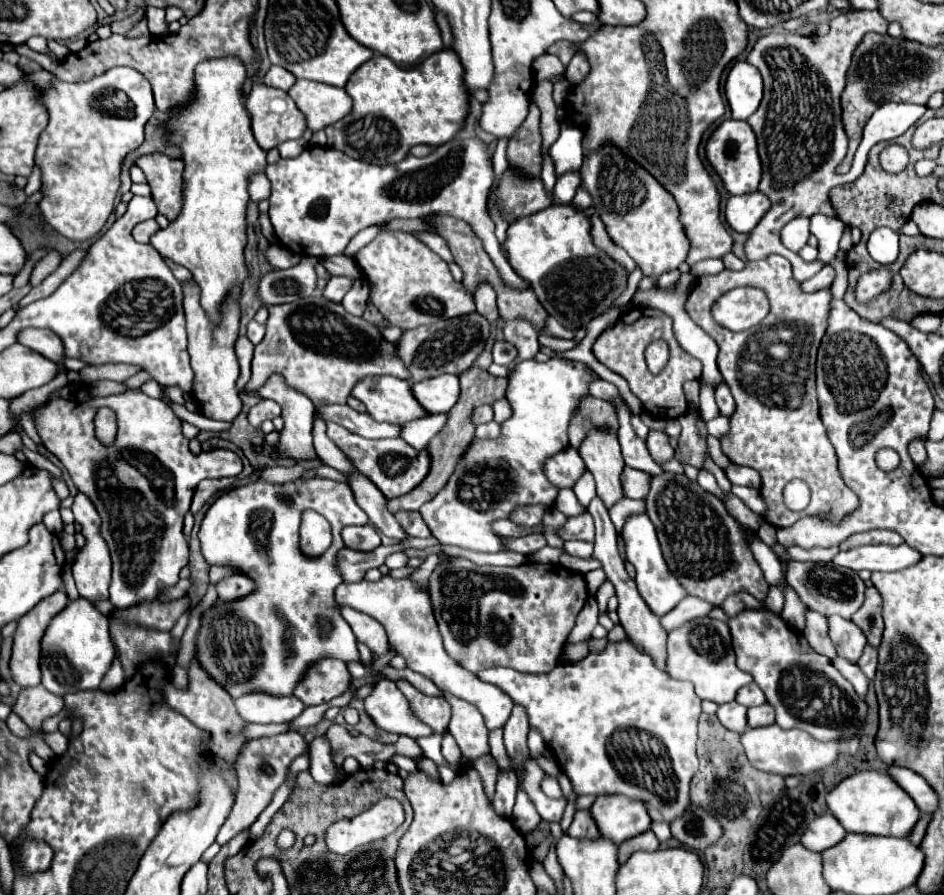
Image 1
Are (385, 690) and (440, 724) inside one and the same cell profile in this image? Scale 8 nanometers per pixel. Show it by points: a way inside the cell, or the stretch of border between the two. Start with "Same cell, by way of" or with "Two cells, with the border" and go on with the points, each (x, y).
Two cells, with the border (396, 682), (398, 689), (410, 701), (410, 705), (418, 719), (423, 721), (428, 727), (431, 727), (433, 733)

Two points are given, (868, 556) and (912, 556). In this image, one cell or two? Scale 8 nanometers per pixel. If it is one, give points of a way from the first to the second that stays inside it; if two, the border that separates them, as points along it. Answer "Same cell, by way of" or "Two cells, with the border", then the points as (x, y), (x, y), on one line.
Same cell, by way of (890, 558)

